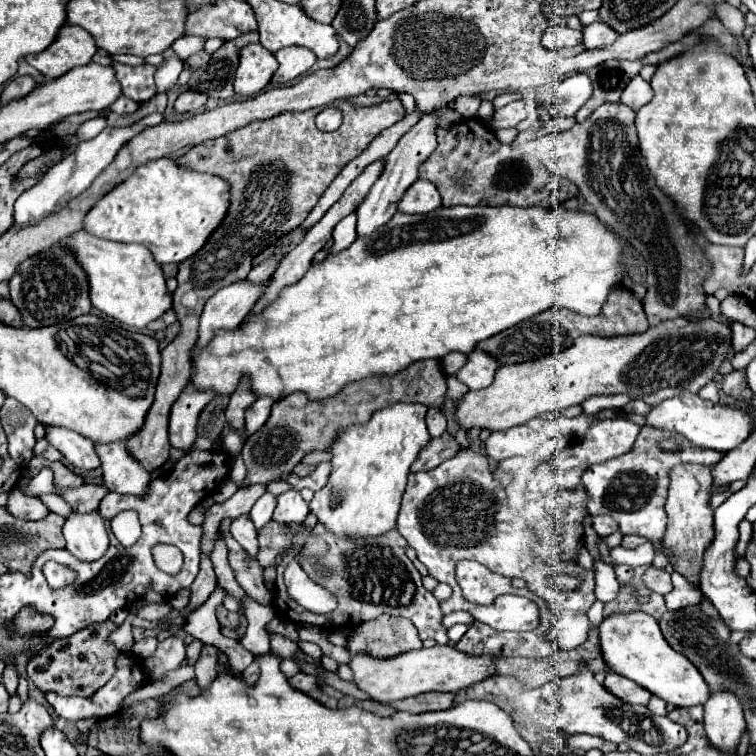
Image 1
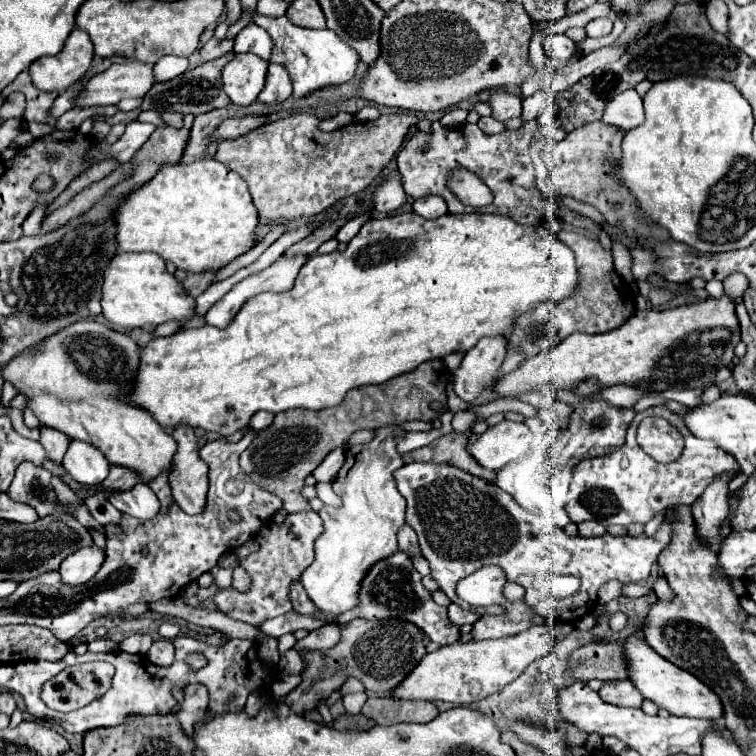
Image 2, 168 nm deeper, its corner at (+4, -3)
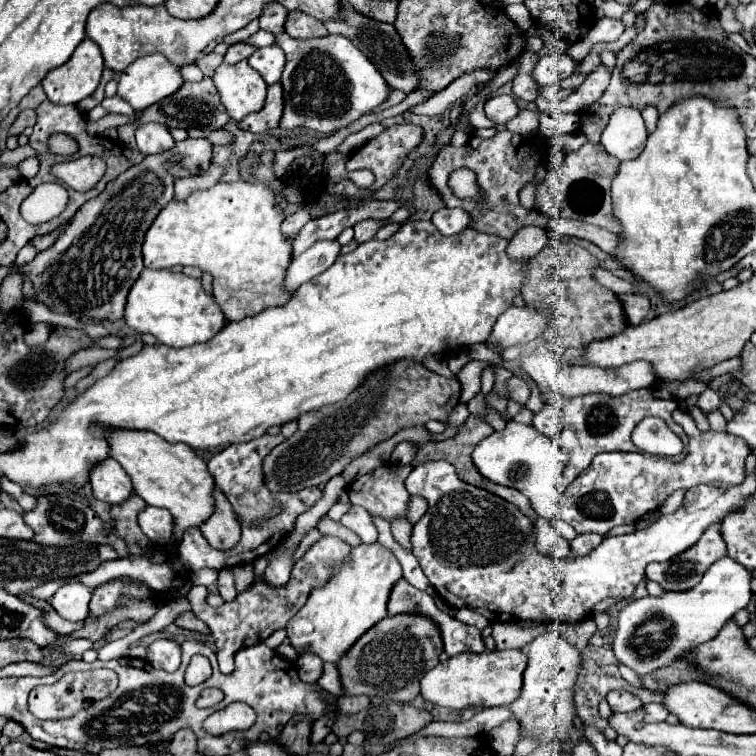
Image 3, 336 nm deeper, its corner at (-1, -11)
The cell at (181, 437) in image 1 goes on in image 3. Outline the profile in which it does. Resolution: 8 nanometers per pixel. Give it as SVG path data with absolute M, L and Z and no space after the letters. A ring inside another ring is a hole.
M219 488L213 490L215 498L215 510L213 514L199 526L207 542L219 550L229 550L233 548L239 538L241 538L241 528L239 522L235 520L235 512L229 504L229 500L223 496Z

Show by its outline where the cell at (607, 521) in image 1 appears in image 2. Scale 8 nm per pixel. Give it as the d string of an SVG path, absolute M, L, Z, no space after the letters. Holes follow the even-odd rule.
M590 520L590 522L580 522L578 532L580 532L580 536L602 536L602 534L606 534L606 528L602 524Z

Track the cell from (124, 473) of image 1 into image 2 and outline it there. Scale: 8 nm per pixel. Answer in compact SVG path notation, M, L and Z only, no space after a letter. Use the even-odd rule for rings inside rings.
M136 484L128 492L114 492L108 496L108 500L120 512L130 514L138 520L152 520L152 516L158 516L160 512L160 500L146 484Z

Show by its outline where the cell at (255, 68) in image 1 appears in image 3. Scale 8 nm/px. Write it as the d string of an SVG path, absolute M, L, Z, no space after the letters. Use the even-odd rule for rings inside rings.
M247 60L233 66L221 64L213 74L213 82L233 120L241 120L265 106L267 82L247 64Z

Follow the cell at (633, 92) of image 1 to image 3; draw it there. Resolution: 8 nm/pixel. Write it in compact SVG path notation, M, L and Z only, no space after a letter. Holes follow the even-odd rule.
M629 106L617 108L601 134L601 144L605 150L619 160L631 160L639 156L639 152L645 148L645 140L647 128L643 116L637 108Z

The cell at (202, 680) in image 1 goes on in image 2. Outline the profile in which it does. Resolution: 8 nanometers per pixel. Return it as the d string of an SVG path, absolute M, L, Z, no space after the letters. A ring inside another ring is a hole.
M190 684L184 690L184 700L176 712L180 728L184 730L186 736L194 734L194 726L196 722L200 722L204 718L208 710L208 690L202 684Z

